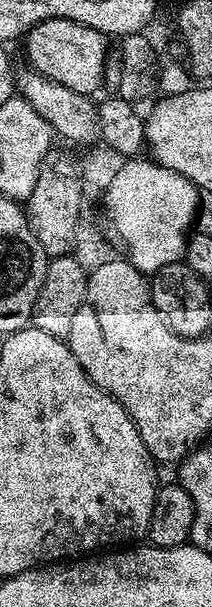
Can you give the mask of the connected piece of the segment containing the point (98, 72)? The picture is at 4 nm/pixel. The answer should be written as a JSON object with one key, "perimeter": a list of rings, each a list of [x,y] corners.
{"perimeter":[[[52,18],[43,20],[30,28],[24,35],[25,58],[35,73],[51,81],[63,84],[72,92],[92,95],[93,90],[101,86],[105,78],[105,42],[106,35],[95,28],[79,24],[70,18]]]}

